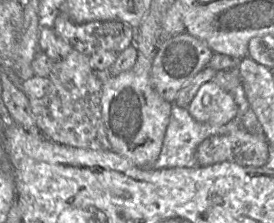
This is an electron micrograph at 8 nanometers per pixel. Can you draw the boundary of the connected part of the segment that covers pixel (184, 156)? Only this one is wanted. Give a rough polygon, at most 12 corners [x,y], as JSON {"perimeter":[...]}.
{"perimeter":[[172,103],[161,153],[150,167],[195,167],[198,145],[239,129],[196,121]]}

